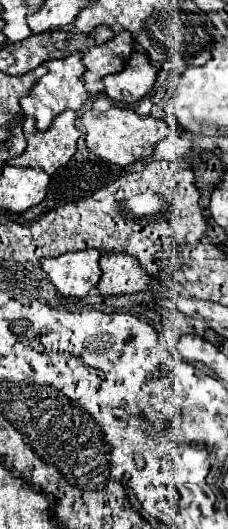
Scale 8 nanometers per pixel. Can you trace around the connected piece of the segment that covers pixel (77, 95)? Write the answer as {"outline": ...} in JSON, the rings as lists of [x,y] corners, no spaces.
{"outline":[[[71,54],[63,60],[49,60],[45,62],[47,66],[47,74],[33,86],[31,94],[21,98],[21,108],[27,116],[35,118],[35,126],[37,130],[47,130],[51,126],[51,122],[65,110],[79,110],[83,106],[83,102],[87,100],[89,92],[85,88],[85,82],[81,80],[81,72],[85,72],[85,66],[81,64],[81,54]]]}

